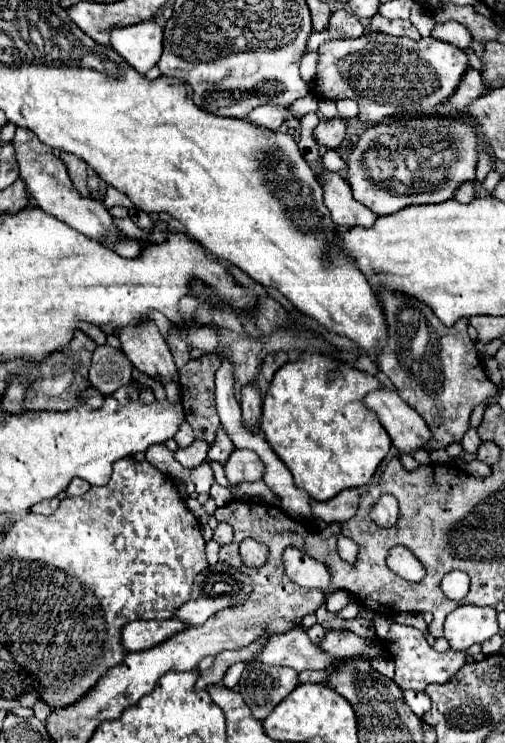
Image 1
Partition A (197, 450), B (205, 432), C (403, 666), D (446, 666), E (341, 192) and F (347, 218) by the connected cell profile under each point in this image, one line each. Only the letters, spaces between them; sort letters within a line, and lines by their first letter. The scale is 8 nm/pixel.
A
B
C D
E F

